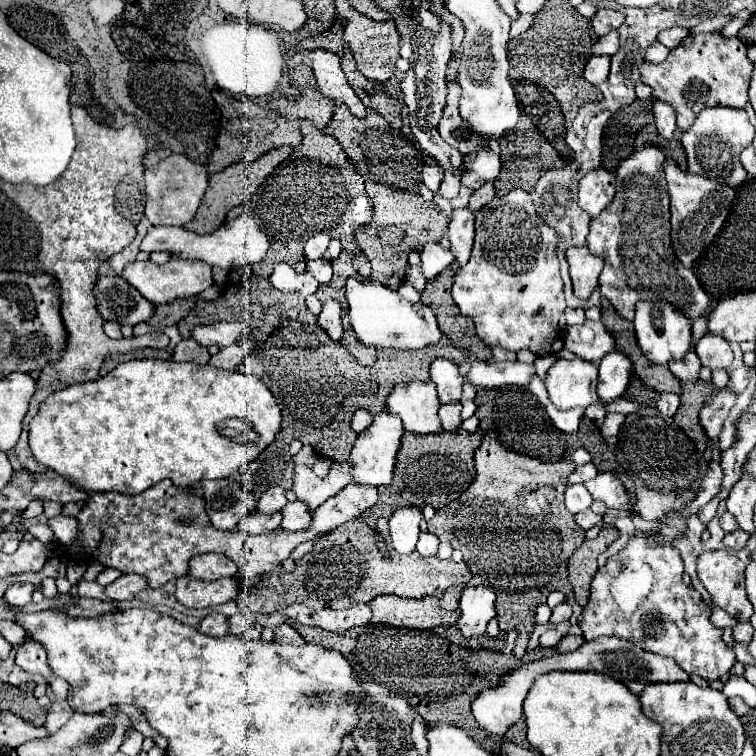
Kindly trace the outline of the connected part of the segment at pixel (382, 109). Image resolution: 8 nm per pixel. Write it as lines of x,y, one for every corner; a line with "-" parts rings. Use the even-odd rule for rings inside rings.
348,47
342,51
340,59
340,69
343,69
344,73
346,73
349,85
356,92
362,103
366,105
366,109
370,109
374,113
380,113
390,125
402,125
401,112
404,108
404,103
397,103
398,99
384,99
384,93
388,93
388,97
390,97
392,93
398,91
400,79
384,81
384,83
390,83
390,87
384,87
377,81
374,81
372,85
372,80
365,78
356,69
352,51

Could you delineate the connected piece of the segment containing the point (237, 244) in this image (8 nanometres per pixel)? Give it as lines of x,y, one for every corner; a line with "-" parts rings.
242,215
234,221
226,221
210,235
196,235
184,227
150,227
140,243
142,251
170,251
182,259
200,259
212,267
230,269
240,265
254,265
268,253
268,235
260,229
254,217

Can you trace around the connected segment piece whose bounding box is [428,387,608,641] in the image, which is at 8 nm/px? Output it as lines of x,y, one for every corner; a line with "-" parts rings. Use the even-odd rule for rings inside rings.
502,387
502,389
480,389
476,393
476,399
474,403
478,405
476,409
476,417
480,419
480,429
484,433
482,437
482,443
480,447
476,449
474,453
474,469
476,469
476,477
472,481
472,485
468,487
468,491
464,491
458,499
454,499
452,503
448,503
448,507
442,507
440,511
436,511
436,515
432,517
432,521
428,521
428,531
432,535
436,535
440,539
440,543
448,543
452,545
454,549
460,549
464,553
464,563
468,567
472,567
472,585
486,585
490,587
494,593
496,593
496,617
498,617
498,623
500,623
500,629
504,631
516,631
518,633
518,641
528,641
530,639
530,633
534,629
534,609
540,605
540,603
546,603
546,597
548,593
552,591
562,591
566,595
572,593
572,587
568,583
568,577
566,577
566,565
568,565
568,557
584,543
584,529
576,525
574,521
574,515
570,511
566,511
564,507
564,489
566,489
566,477
574,471
574,463
570,461
570,453
584,447
588,451
592,451
592,459
600,465
602,461
602,467
606,467
608,461
604,461
604,453
608,451
606,443
604,443
604,437
598,429
598,425
594,421
590,421
588,417
582,417
580,421
580,429
576,433
562,433
558,431
548,415
546,415
546,409
544,405
526,389
526,387

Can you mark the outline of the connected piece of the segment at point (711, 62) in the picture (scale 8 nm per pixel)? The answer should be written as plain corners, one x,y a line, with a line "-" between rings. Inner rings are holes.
690,33
676,49
670,51
664,63
660,65
652,65
648,61
642,63
640,75
642,75
642,81
654,89
656,99
668,101
674,107
678,115
678,131
686,131
694,123
700,109
704,107
724,105
724,107
742,109
748,101
748,85
750,85
752,69
754,65
746,57
746,45
738,37
726,37
722,33

